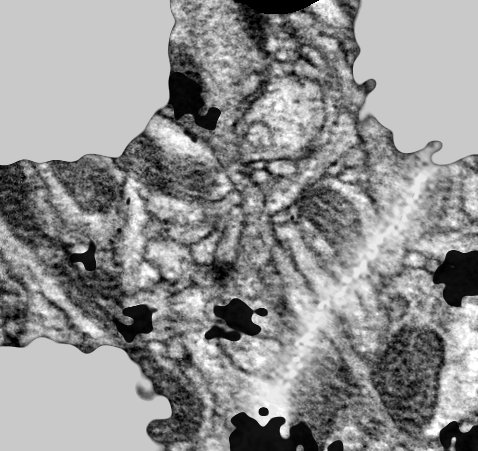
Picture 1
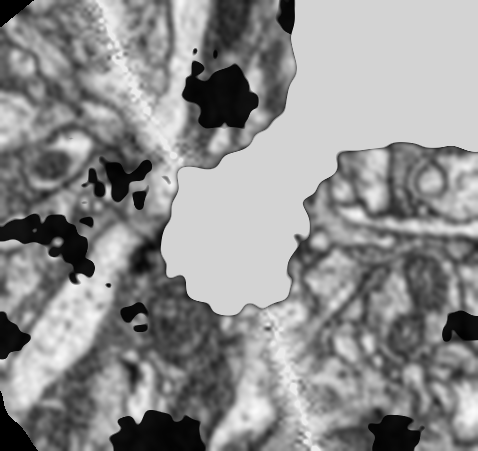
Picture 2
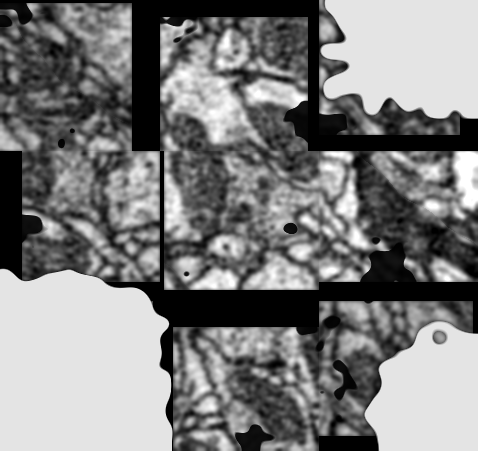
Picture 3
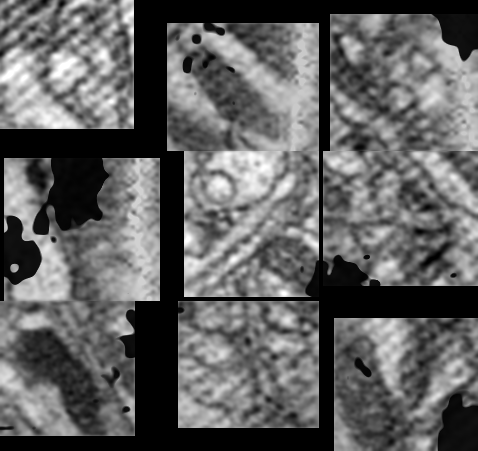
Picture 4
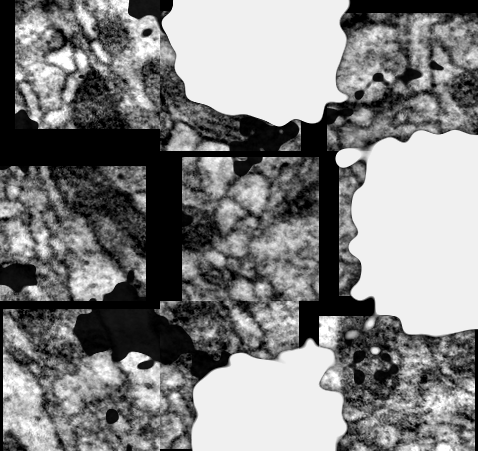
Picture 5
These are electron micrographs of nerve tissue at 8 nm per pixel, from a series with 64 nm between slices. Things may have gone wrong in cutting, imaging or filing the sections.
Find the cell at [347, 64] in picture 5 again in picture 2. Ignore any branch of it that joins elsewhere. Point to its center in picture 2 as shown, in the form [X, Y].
[472, 178]

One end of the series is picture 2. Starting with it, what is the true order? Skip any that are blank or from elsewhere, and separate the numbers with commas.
2, 4, 1, 3, 5

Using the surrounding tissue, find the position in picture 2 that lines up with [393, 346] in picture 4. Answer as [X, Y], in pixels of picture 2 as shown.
[245, 417]

